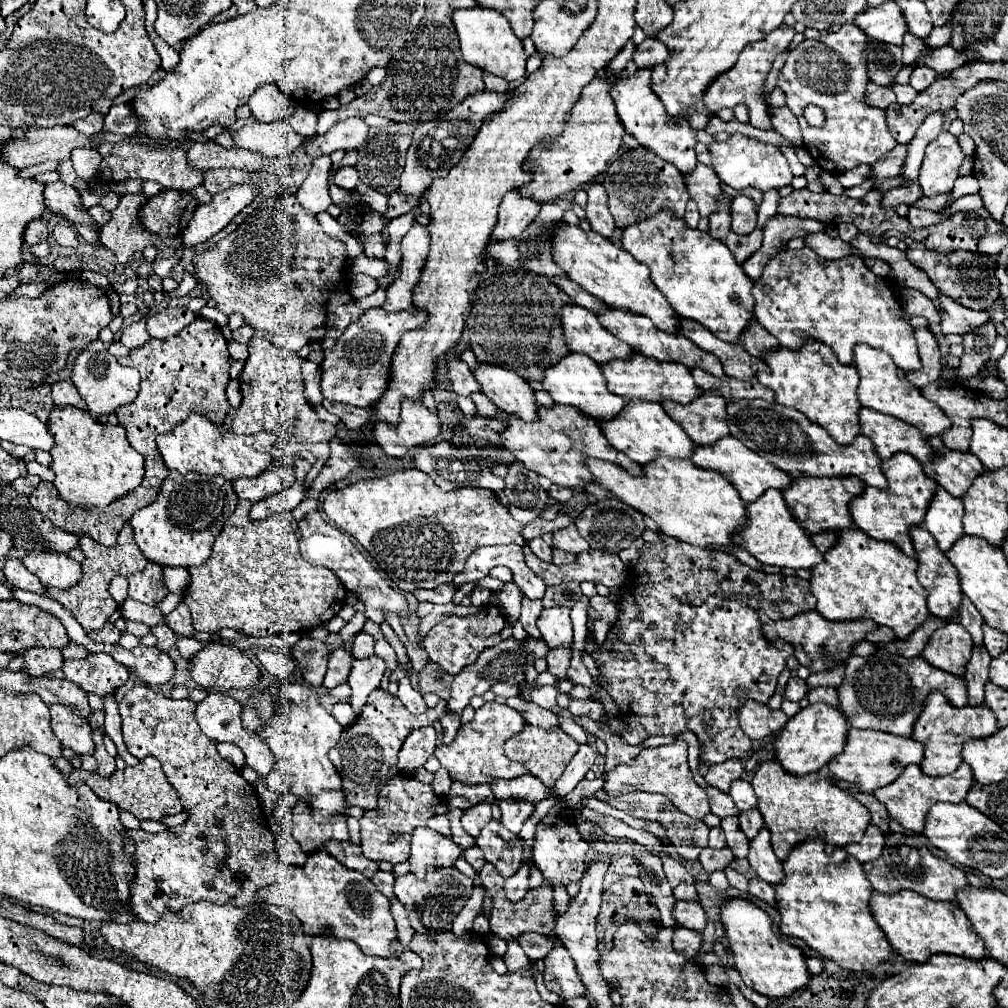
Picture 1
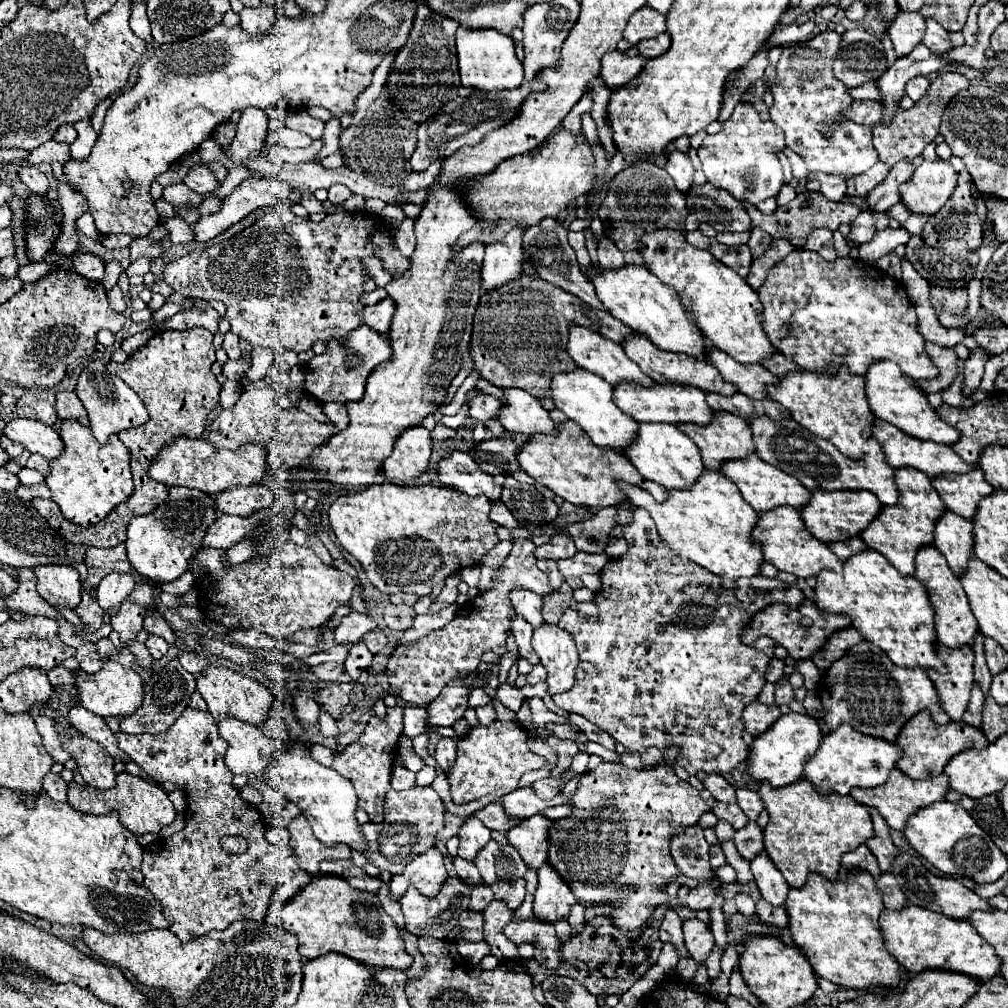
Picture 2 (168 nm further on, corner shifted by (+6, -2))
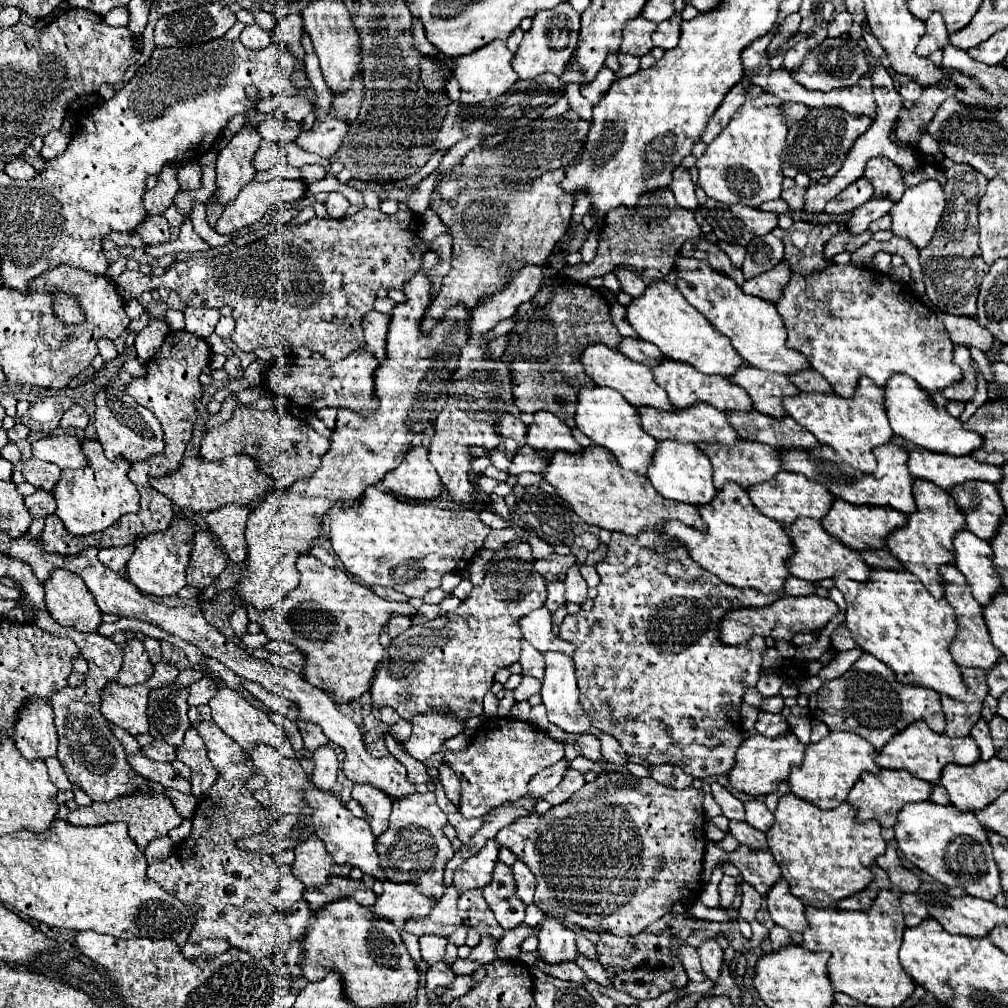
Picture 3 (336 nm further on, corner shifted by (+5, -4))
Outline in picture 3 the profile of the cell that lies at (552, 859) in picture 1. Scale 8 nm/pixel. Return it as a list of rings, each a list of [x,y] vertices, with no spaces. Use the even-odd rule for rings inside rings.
[[[546,915],[542,927],[538,931],[538,953],[540,959],[548,965],[576,961],[578,947],[576,947],[576,933],[564,927],[560,921]]]

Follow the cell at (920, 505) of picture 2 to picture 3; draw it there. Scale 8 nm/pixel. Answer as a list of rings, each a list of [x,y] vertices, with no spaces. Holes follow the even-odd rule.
[[[916,479],[914,483],[914,499],[916,499],[916,513],[908,515],[908,525],[888,535],[888,549],[890,553],[904,565],[906,571],[914,573],[920,583],[936,597],[944,599],[944,585],[940,579],[940,565],[952,565],[952,539],[956,531],[966,531],[964,527],[964,515],[960,515],[960,507],[956,507],[956,501],[952,495],[934,483],[928,483],[924,479]]]

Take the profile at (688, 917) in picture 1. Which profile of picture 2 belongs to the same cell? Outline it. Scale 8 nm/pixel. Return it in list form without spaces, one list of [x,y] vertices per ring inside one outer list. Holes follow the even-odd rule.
[[[697,917],[683,921],[683,935],[685,935],[685,947],[689,951],[689,955],[701,963],[707,959],[707,955],[711,953],[715,941],[713,941],[713,933],[711,929],[699,921]]]

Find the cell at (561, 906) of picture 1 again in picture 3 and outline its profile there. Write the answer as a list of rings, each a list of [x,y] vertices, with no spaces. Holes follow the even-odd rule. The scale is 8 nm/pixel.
[[[578,955],[576,963],[578,963],[580,967],[584,967],[586,975],[588,975],[588,977],[590,977],[592,981],[600,983],[602,987],[612,987],[612,981],[608,979],[608,975],[604,973],[604,969],[602,969],[602,965],[600,965],[600,963],[594,963],[594,961],[588,961],[588,959],[586,959],[586,957],[582,957],[582,955]]]

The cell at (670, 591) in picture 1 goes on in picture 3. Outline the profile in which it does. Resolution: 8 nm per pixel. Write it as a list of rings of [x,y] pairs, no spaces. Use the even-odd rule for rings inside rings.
[[[612,533],[612,541],[608,545],[608,557],[596,565],[596,571],[600,575],[600,585],[598,595],[594,599],[594,609],[592,611],[578,611],[576,615],[568,615],[564,623],[560,625],[560,637],[576,645],[574,653],[574,665],[576,665],[576,677],[578,677],[578,689],[580,689],[580,703],[586,709],[586,713],[592,719],[592,725],[600,729],[602,733],[612,735],[622,749],[628,755],[638,755],[648,759],[652,765],[662,765],[662,763],[672,763],[684,769],[684,773],[692,775],[694,779],[706,779],[712,775],[726,775],[730,767],[734,765],[734,755],[740,743],[744,741],[744,733],[740,727],[740,703],[742,695],[748,687],[754,687],[760,671],[762,671],[762,655],[766,651],[766,643],[762,637],[752,637],[746,645],[724,645],[718,641],[718,625],[722,615],[728,613],[728,603],[722,605],[716,597],[706,597],[700,591],[700,581],[702,577],[696,577],[696,563],[690,559],[686,553],[686,547],[678,547],[674,551],[658,555],[652,545],[656,541],[654,533],[642,533],[638,537],[628,537],[620,533]]]

